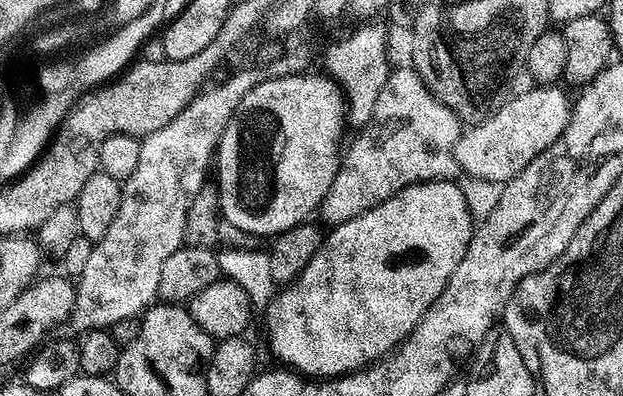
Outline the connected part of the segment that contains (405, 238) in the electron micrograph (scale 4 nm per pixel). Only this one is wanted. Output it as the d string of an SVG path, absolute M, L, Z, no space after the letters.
M428 180L425 184L412 184L399 190L391 198L387 198L387 202L336 225L330 231L333 233L330 236L328 233L322 239L321 248L315 254L315 258L307 262L304 270L290 284L284 285L278 291L281 293L265 308L265 336L269 339L269 348L273 351L274 358L281 363L278 365L306 378L331 380L334 376L348 376L350 372L368 368L370 364L375 364L378 360L388 356L401 341L407 339L411 330L415 330L415 326L431 306L431 302L435 302L435 298L443 294L443 286L447 286L451 274L455 274L455 266L463 262L463 254L467 254L467 246L473 237L475 219L473 220L472 214L469 213L469 200L461 193L459 185L460 183L451 180Z

